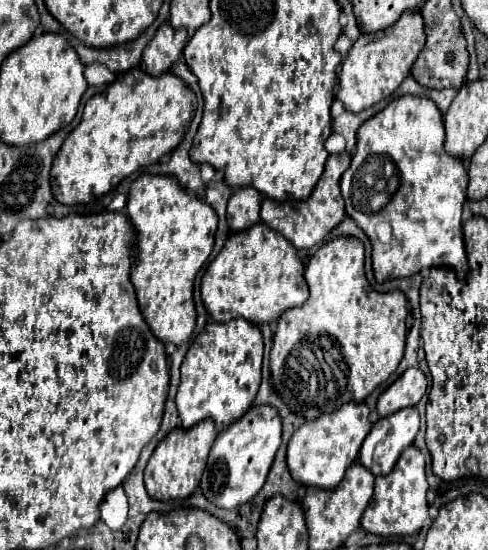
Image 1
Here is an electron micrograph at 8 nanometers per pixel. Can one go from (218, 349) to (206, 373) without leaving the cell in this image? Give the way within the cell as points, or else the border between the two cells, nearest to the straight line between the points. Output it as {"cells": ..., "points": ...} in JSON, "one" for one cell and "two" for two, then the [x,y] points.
{"cells":"one","points":[[217,362]]}

